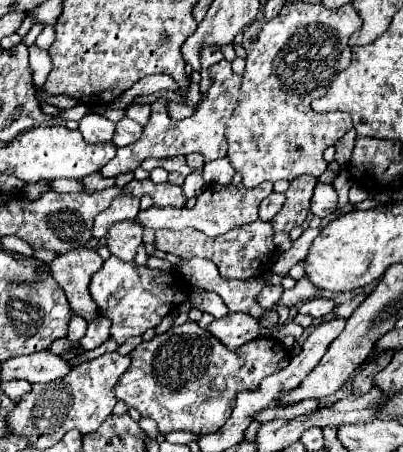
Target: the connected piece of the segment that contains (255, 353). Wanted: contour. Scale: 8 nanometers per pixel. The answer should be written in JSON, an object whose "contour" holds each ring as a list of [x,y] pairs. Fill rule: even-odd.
{"contour":[[[185,321],[183,325],[173,325],[169,331],[155,335],[151,341],[143,341],[139,347],[135,347],[131,351],[131,367],[113,387],[113,393],[129,409],[137,409],[141,417],[151,417],[153,421],[157,421],[159,431],[163,435],[171,431],[207,435],[219,431],[227,423],[237,393],[255,389],[261,383],[261,379],[281,371],[283,367],[289,365],[289,361],[291,361],[289,349],[285,349],[277,339],[259,337],[245,343],[237,351],[229,351],[207,329],[201,329],[197,321]]]}

